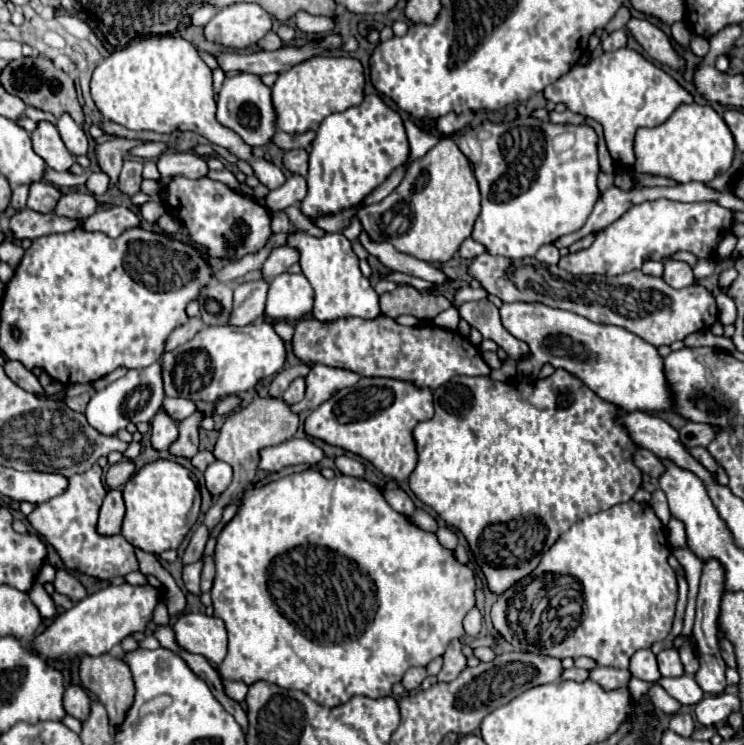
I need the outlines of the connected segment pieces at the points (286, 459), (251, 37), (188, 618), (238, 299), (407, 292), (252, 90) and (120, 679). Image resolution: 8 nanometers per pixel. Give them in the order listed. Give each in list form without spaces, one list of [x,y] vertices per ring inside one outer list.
[[[292,438],[292,440],[286,440],[286,442],[278,444],[278,446],[264,448],[260,452],[258,468],[266,470],[270,474],[276,474],[284,466],[292,466],[292,464],[316,466],[322,458],[324,458],[324,452],[318,446],[314,446],[310,440]]]
[[[232,4],[222,8],[204,28],[210,42],[244,50],[256,44],[272,28],[272,16],[258,4]]]
[[[180,614],[174,622],[176,644],[190,652],[200,654],[212,664],[220,664],[226,654],[226,628],[220,618],[210,618],[206,614]]]
[[[264,280],[246,282],[246,284],[236,286],[228,324],[246,326],[246,324],[252,324],[256,318],[260,318],[264,314],[266,290],[268,290],[268,282]]]
[[[400,286],[380,296],[382,314],[388,318],[410,314],[418,320],[432,320],[450,306],[452,302],[446,300],[442,294],[430,294],[430,292],[422,294],[412,286]]]
[[[236,74],[230,76],[222,82],[222,88],[218,90],[218,100],[216,100],[216,120],[234,130],[236,134],[242,136],[242,140],[250,146],[264,146],[270,144],[270,138],[276,132],[276,112],[272,106],[272,96],[270,88],[260,80],[260,76],[254,74]]]
[[[110,654],[96,658],[84,656],[80,664],[80,680],[82,686],[104,704],[112,728],[120,728],[134,696],[130,668],[120,658],[112,658]]]

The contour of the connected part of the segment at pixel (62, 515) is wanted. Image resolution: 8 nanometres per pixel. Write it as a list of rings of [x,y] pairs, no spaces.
[[[94,464],[88,472],[70,476],[66,492],[54,496],[52,500],[46,500],[44,504],[36,504],[36,508],[26,516],[26,520],[40,538],[54,546],[62,564],[70,572],[98,580],[112,580],[138,570],[138,560],[134,554],[134,546],[128,544],[122,534],[102,536],[96,532],[98,510],[102,506],[104,496],[106,488],[102,482],[102,468]]]

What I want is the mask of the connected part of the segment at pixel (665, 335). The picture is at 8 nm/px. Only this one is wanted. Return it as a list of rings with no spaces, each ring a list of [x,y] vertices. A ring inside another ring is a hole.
[[[480,254],[468,266],[468,274],[476,278],[488,294],[498,296],[502,302],[542,302],[542,304],[548,304],[550,308],[570,310],[598,324],[622,326],[656,348],[660,348],[662,344],[670,346],[672,342],[684,340],[688,334],[694,334],[700,330],[706,332],[718,320],[718,308],[716,308],[714,296],[704,286],[692,284],[688,288],[676,290],[668,286],[662,278],[646,276],[640,270],[632,270],[628,274],[620,274],[614,278],[608,278],[608,276],[574,278],[560,268],[536,264],[534,260],[506,260],[502,256]],[[526,266],[532,266],[534,276],[520,274],[520,268],[526,268]]]

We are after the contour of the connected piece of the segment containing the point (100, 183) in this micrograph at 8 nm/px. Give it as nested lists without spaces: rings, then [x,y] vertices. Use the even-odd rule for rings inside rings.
[[[96,172],[96,174],[90,174],[88,182],[86,182],[86,188],[92,192],[92,194],[104,194],[108,190],[108,184],[110,184],[110,178],[108,174],[104,172]]]

